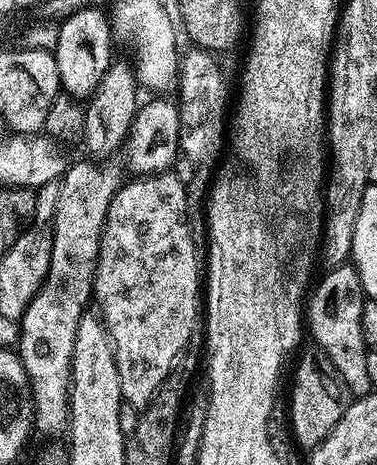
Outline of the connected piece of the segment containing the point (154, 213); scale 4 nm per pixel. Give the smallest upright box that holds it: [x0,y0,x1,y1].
[94,172,201,412]

